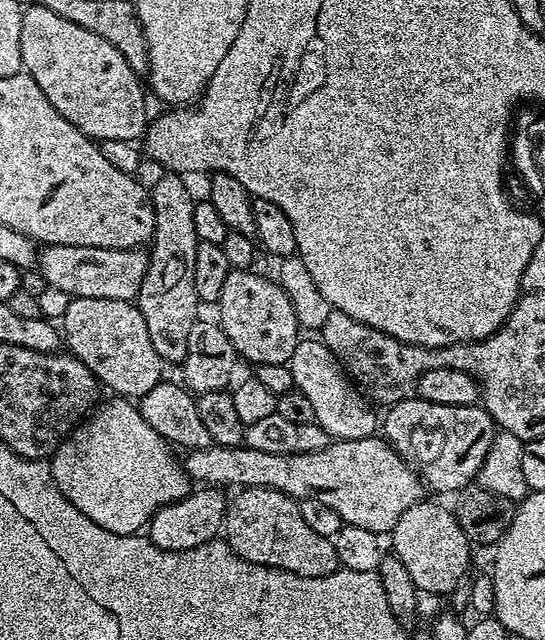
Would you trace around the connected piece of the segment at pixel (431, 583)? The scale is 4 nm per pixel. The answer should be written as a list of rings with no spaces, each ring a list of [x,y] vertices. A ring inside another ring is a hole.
[[[428,502],[410,505],[410,509],[398,517],[398,525],[394,525],[390,533],[390,551],[398,557],[398,561],[402,561],[402,565],[406,565],[417,591],[425,596],[448,595],[468,571],[470,541],[449,508],[447,511],[440,503]]]

